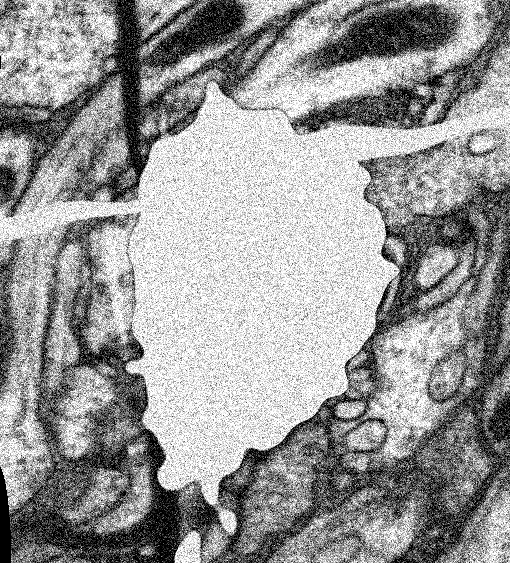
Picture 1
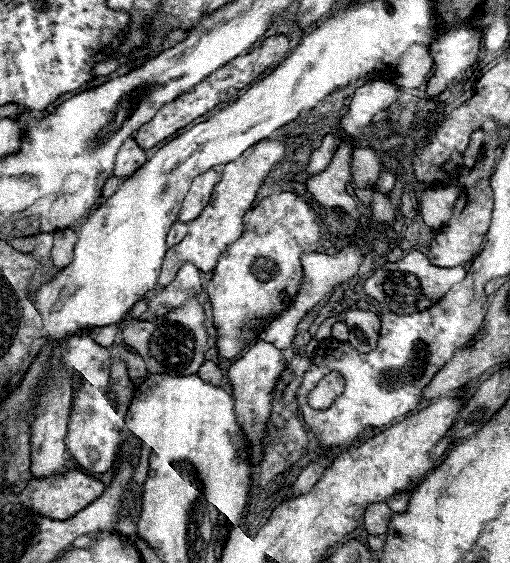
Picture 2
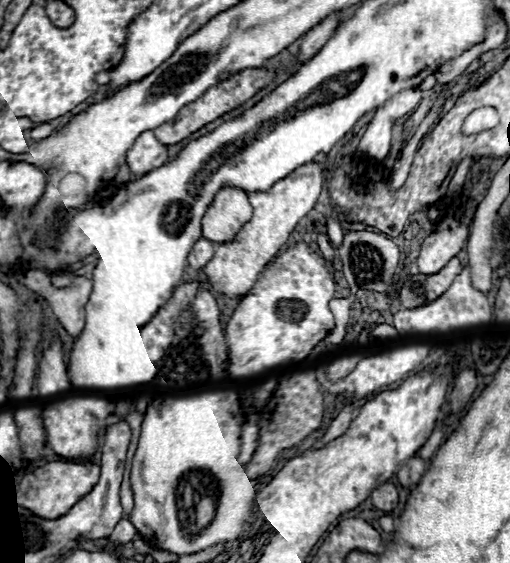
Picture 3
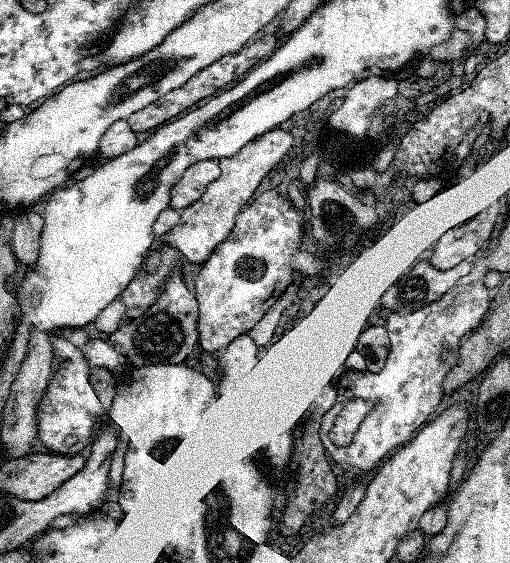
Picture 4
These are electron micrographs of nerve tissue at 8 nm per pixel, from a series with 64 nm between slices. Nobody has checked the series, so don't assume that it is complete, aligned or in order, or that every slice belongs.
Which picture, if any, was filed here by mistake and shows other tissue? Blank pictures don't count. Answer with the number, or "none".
none

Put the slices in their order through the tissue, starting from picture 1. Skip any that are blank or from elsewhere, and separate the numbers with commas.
1, 3, 4, 2

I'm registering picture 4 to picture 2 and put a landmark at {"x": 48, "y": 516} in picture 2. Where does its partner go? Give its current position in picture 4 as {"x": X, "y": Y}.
{"x": 19, "y": 496}

